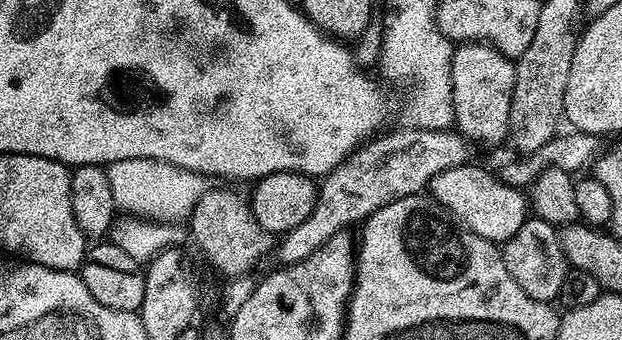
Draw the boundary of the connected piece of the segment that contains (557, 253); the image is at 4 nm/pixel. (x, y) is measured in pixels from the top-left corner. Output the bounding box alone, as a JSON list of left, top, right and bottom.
[501,217,571,303]

